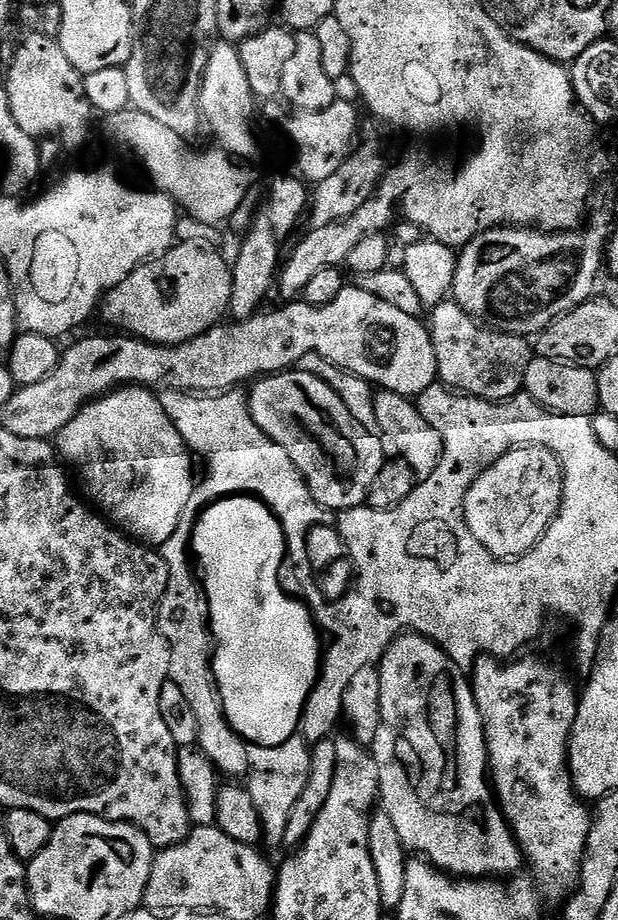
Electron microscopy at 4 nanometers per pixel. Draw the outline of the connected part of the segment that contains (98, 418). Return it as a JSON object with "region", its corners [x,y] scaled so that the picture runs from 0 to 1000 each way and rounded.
{"region":[[[202,420],[150,435],[147,439],[136,440],[89,475],[87,486],[112,505],[117,503],[129,512],[131,520],[138,522],[136,530],[142,534],[141,542],[172,559],[173,564],[196,578],[235,592],[264,593],[275,580],[288,576],[294,554],[301,554],[301,546],[307,546],[314,529],[314,496],[259,440],[257,429],[251,425],[233,420]]]}

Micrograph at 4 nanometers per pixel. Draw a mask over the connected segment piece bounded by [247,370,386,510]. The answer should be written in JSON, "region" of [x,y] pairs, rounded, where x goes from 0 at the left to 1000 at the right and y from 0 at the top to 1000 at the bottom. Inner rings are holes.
{"region":[[[484,402],[450,404],[416,412],[406,422],[400,439],[411,459],[463,489],[466,499],[490,515],[518,550],[545,554],[587,549],[605,518],[621,505],[623,479],[613,473],[595,471],[566,450],[555,433],[508,407]]]}

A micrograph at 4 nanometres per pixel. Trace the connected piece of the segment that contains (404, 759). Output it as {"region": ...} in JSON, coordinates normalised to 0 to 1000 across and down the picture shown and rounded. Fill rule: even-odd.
{"region":[[[649,689],[621,709],[613,720],[615,740],[618,741],[618,759],[615,760],[615,792],[599,816],[612,828],[615,838],[615,868],[618,882],[638,893],[638,902],[644,902],[644,911],[650,911],[655,923],[675,932],[706,940],[715,948],[739,954],[822,954],[850,938],[851,932],[841,924],[841,916],[828,897],[822,895],[816,880],[806,873],[806,866],[793,851],[793,827],[790,825],[790,803],[783,801],[783,777],[770,762],[770,753],[762,738],[748,732],[746,723],[735,721],[699,696],[678,689]]]}

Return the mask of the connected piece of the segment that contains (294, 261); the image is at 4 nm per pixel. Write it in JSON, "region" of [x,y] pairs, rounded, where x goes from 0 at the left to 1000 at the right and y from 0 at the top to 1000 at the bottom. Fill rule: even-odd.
{"region":[[[599,215],[573,233],[566,233],[557,239],[540,240],[534,245],[500,247],[500,252],[479,265],[472,275],[464,275],[456,290],[450,296],[450,309],[453,307],[455,327],[472,328],[490,318],[492,313],[502,308],[502,302],[529,291],[550,291],[561,284],[566,272],[607,252],[621,252],[634,243],[634,226],[621,217]]]}

